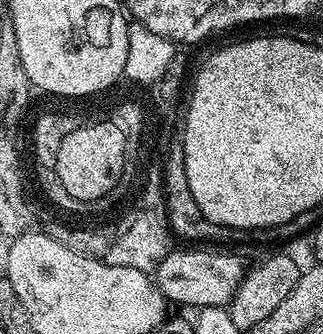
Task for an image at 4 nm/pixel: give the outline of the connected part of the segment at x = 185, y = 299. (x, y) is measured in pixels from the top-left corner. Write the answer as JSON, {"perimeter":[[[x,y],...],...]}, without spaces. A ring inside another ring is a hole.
{"perimeter":[[[212,249],[216,251],[175,251],[169,250],[154,270],[154,282],[160,288],[165,300],[169,304],[181,303],[184,307],[199,309],[202,307],[227,307],[231,303],[238,285],[244,280],[246,263],[236,255],[227,255],[227,250]]]}

